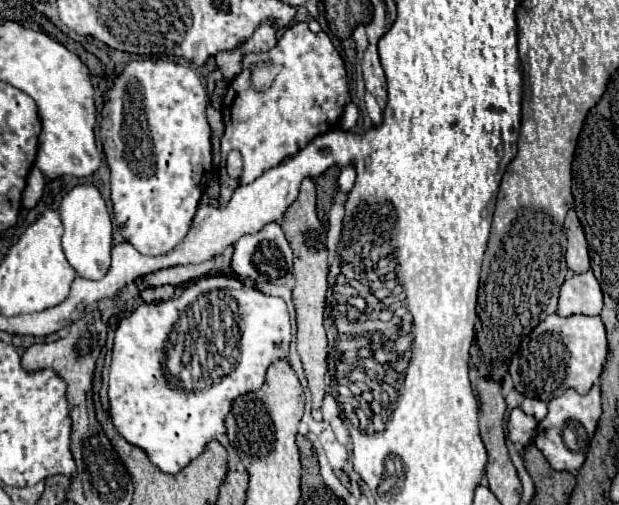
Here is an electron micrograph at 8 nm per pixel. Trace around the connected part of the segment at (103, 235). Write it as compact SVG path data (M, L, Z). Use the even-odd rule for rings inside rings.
M78 183L70 189L60 203L60 217L64 223L62 249L68 263L76 269L80 277L100 279L110 267L110 249L112 249L112 219L108 215L106 203L100 191L92 183Z

